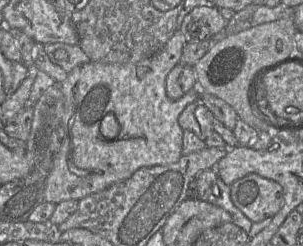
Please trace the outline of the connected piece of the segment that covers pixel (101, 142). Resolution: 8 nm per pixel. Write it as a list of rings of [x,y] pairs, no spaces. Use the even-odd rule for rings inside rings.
[[[177,29],[164,47],[147,59],[131,64],[89,61],[74,67],[68,73],[60,84],[65,99],[62,118],[64,137],[59,151],[53,155],[53,166],[46,178],[46,202],[58,204],[71,199],[80,200],[130,178],[142,167],[168,165],[179,161],[182,156],[183,129],[178,118],[187,105],[200,98],[197,85],[175,101],[166,94],[167,75],[180,62],[185,43],[184,35]],[[108,113],[113,113],[120,125],[120,132],[113,139],[102,134],[100,129],[101,122]]]

